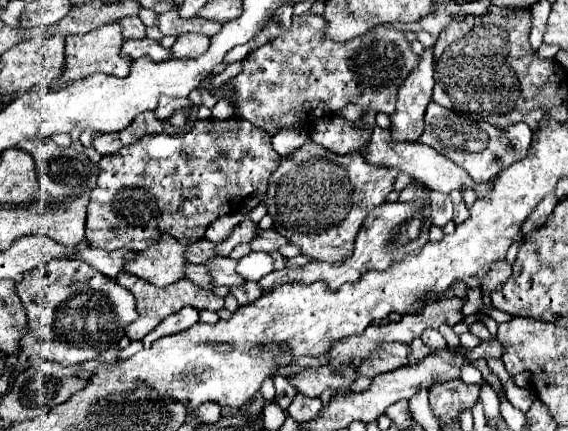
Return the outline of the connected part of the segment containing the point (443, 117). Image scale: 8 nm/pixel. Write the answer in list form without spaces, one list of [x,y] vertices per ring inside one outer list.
[[[430,101],[424,117],[424,133],[418,139],[424,145],[430,145],[444,157],[450,157],[456,165],[466,169],[466,173],[474,181],[490,181],[496,177],[506,165],[512,165],[514,161],[520,161],[526,157],[526,149],[530,149],[532,131],[526,123],[516,123],[504,131],[492,127],[486,121],[474,121],[464,115],[458,115],[434,101]]]

